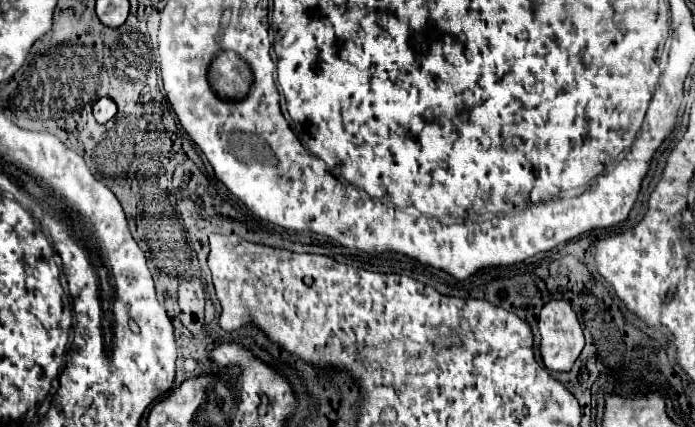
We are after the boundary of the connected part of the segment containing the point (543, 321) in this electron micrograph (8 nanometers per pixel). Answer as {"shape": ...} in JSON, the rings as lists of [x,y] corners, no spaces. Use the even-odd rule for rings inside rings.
{"shape":[[[551,300],[539,314],[541,356],[549,370],[569,372],[583,352],[585,338],[579,318],[567,300]]]}

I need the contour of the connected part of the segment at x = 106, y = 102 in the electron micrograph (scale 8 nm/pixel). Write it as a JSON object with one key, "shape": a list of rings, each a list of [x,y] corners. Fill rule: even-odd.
{"shape":[[[99,98],[93,106],[93,116],[97,124],[107,124],[117,114],[117,106],[111,98]]]}

